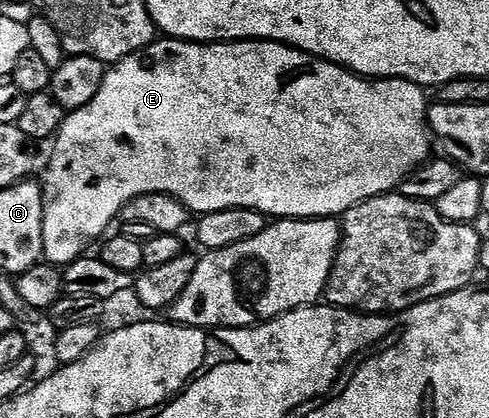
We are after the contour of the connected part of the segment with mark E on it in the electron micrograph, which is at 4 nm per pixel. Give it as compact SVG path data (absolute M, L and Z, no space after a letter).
M156 39L140 53L114 62L113 67L104 72L97 95L93 95L93 99L85 103L85 107L70 110L64 116L59 132L53 138L55 150L50 150L46 170L41 177L44 258L56 267L70 265L72 261L84 256L90 250L87 248L95 240L98 242L108 232L106 229L110 227L111 220L114 217L116 220L122 214L125 203L137 199L137 195L146 193L167 193L195 215L226 209L252 209L268 219L342 218L344 213L348 213L361 202L398 190L403 182L428 160L427 152L430 151L431 145L433 149L433 141L429 136L427 123L429 100L427 101L423 93L426 93L424 86L414 85L412 81L402 81L396 77L360 77L341 65L324 61L322 57L312 57L310 53L303 53L290 45L280 45L278 41L200 43Z

